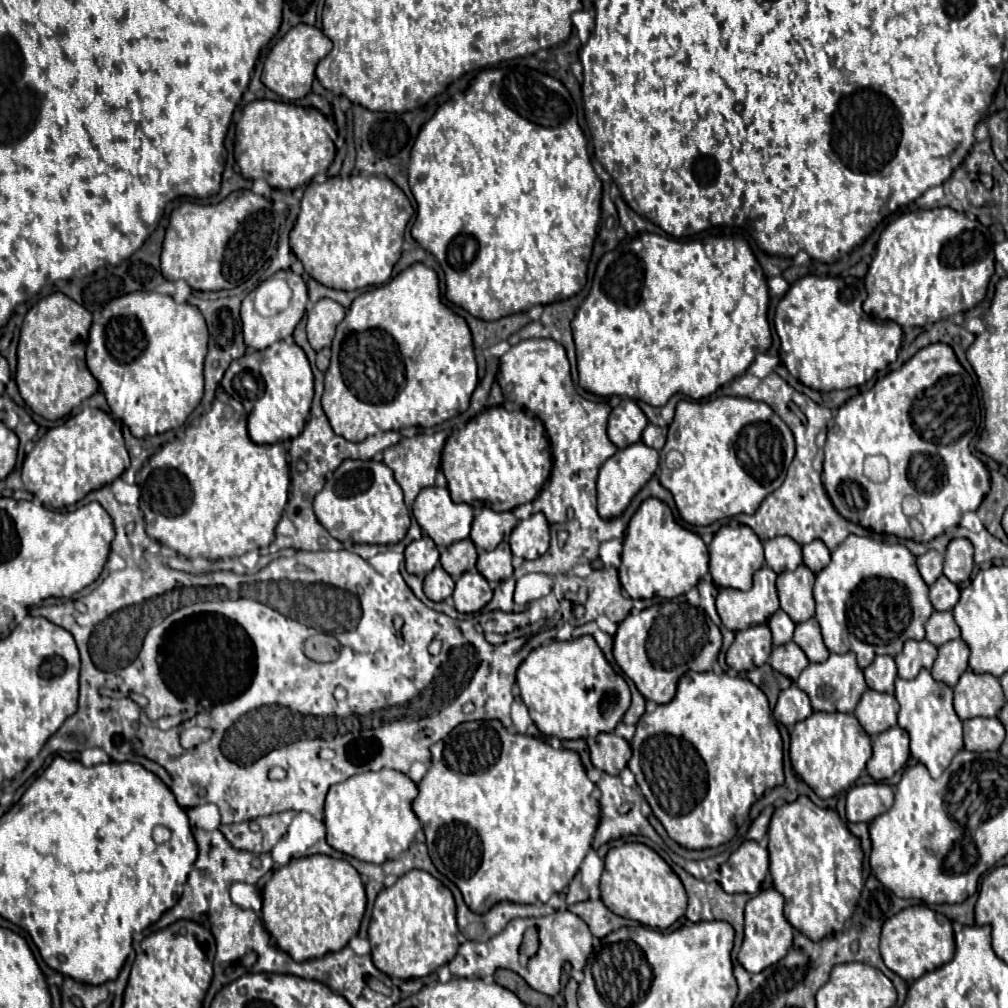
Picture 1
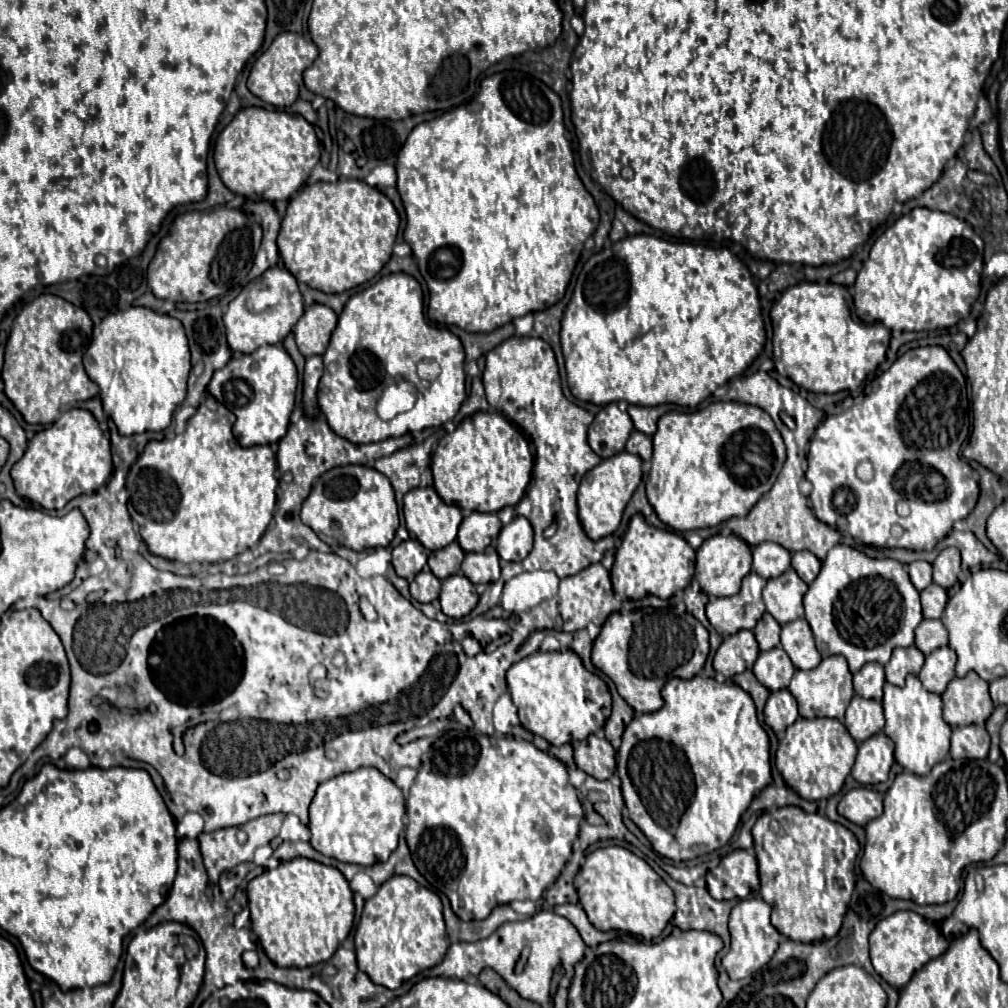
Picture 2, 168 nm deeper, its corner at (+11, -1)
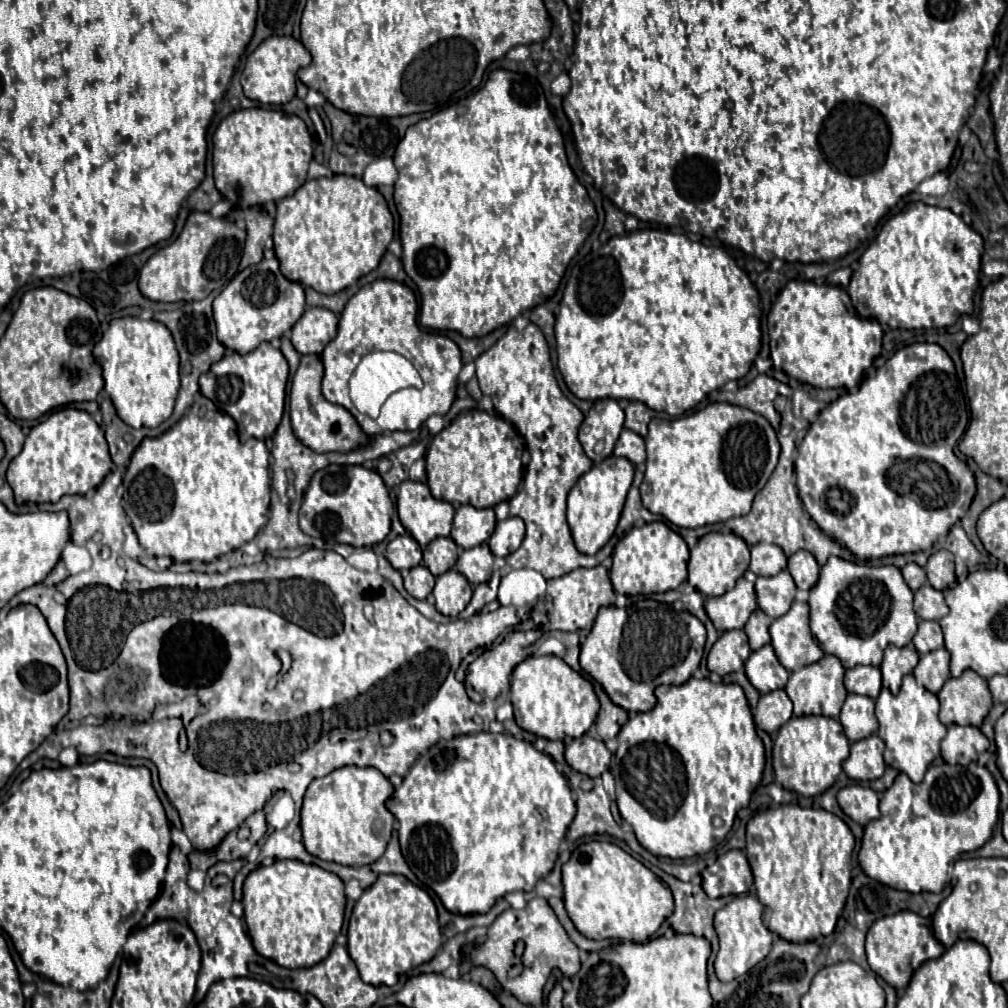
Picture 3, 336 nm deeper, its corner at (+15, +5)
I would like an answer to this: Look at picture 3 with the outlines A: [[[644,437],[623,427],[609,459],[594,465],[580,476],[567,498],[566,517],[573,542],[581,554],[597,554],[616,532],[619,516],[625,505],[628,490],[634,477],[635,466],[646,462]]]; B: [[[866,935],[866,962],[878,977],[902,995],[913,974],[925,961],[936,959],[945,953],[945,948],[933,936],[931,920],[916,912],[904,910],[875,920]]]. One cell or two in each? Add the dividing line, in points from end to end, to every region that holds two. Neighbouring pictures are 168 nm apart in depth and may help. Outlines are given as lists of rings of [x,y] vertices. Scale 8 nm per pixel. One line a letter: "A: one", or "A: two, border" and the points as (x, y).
A: two, border (612, 456), (625, 457), (634, 466)
B: one

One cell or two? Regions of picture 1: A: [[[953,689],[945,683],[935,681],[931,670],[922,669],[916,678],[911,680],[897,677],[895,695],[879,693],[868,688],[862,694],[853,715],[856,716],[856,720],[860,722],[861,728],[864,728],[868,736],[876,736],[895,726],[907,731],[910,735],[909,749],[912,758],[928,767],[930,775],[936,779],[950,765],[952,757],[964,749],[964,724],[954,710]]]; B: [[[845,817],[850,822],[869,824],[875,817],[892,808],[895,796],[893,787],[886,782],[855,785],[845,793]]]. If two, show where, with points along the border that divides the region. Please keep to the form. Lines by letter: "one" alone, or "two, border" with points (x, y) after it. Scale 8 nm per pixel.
A: two, border (895, 695), (898, 704), (897, 725)
B: one

